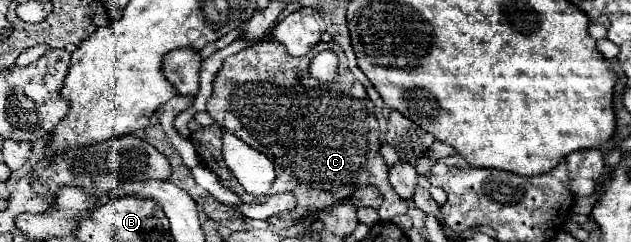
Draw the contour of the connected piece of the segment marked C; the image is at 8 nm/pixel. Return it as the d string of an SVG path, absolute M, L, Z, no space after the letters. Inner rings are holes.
M264 40L234 56L228 56L214 80L214 94L206 106L216 126L208 126L192 134L192 144L200 156L202 166L208 166L224 184L232 186L242 200L260 200L246 196L234 174L222 160L222 128L242 138L248 146L270 156L276 168L276 182L272 194L292 192L298 204L320 210L334 202L348 198L354 190L372 184L380 188L384 202L380 206L380 220L392 220L406 214L406 200L400 200L388 182L388 166L380 154L380 130L374 116L366 88L352 76L344 50L334 40L318 42L308 56L294 58L280 42ZM318 50L334 50L342 60L340 80L322 84L308 74L308 62Z

